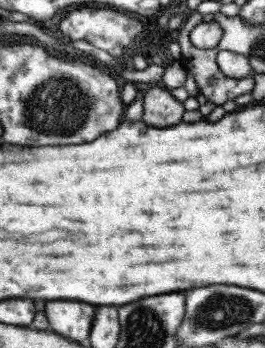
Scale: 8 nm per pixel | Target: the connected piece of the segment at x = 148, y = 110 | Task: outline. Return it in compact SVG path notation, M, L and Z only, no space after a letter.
M153 88L145 94L145 114L143 120L149 122L149 126L171 126L181 122L185 109L181 101L169 94L170 90Z

